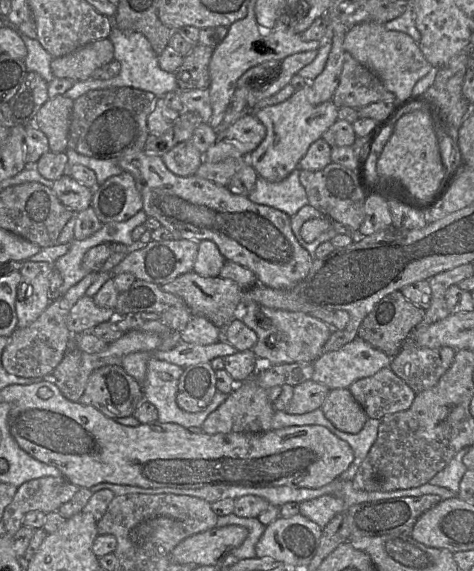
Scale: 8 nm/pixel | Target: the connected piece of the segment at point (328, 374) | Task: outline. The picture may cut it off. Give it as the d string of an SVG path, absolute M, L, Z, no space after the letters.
M357 337L336 351L323 353L312 363L312 380L330 390L348 388L355 381L389 367L392 357Z

